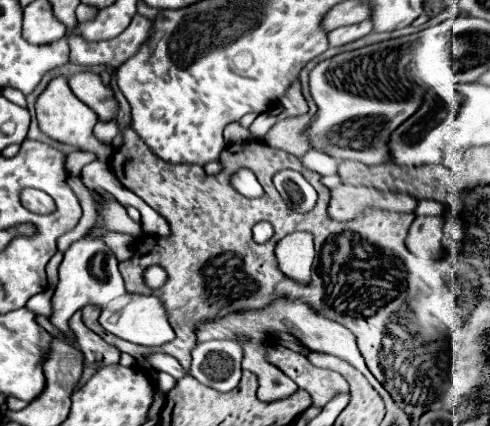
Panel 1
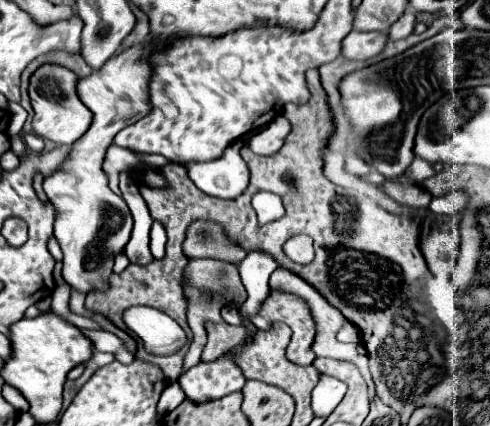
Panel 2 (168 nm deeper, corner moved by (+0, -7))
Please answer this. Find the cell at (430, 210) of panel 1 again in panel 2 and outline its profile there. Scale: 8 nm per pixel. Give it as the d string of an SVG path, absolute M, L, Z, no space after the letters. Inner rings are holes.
M450 191L442 197L432 197L430 211L436 215L448 215L454 217L462 211L462 207L468 205L468 195L464 191Z

